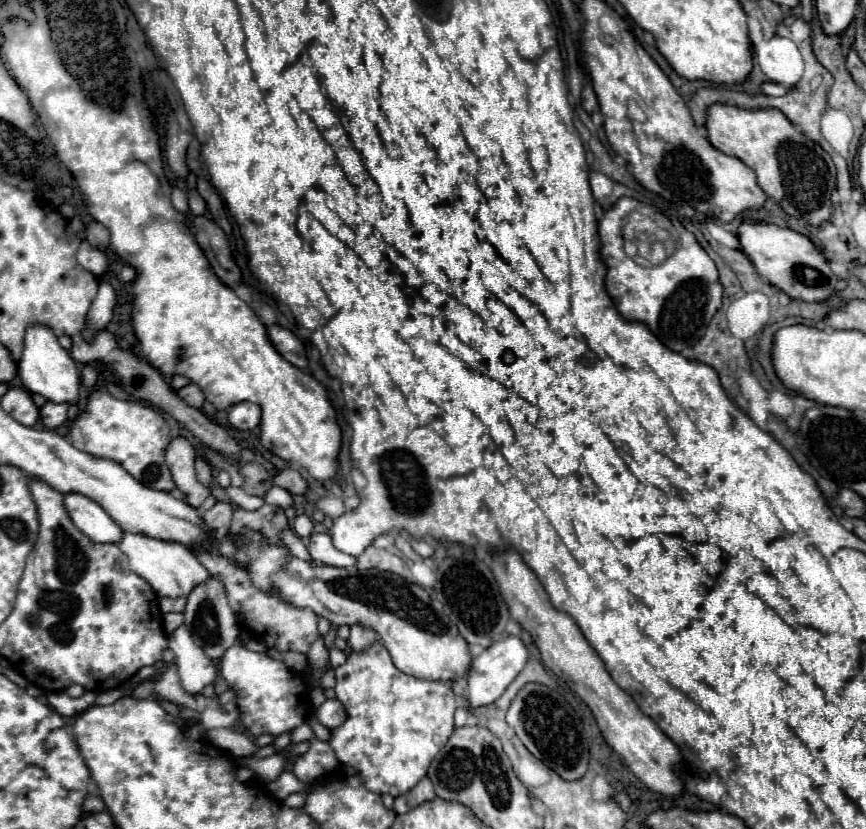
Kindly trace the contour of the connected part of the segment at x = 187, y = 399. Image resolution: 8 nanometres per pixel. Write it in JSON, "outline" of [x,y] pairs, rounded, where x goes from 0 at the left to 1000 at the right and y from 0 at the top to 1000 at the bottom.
{"outline":[[[216,463],[214,468],[209,468],[207,473],[204,473],[204,478],[214,485],[214,487],[218,487],[221,492],[232,492],[234,490],[234,485],[237,485],[237,478],[232,475],[232,468],[227,466],[227,463]]]}

